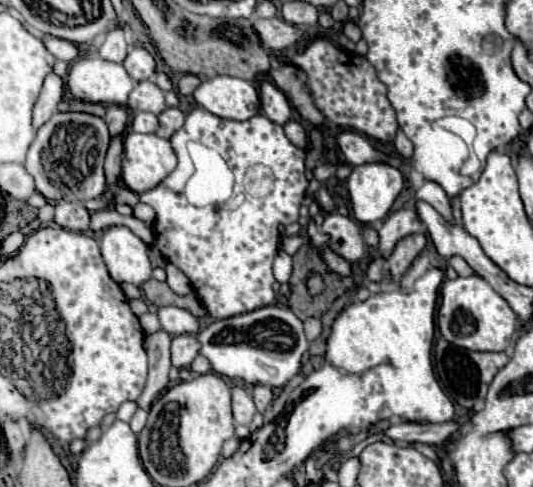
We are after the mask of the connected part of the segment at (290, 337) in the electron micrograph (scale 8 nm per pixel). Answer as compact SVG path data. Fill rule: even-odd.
M279 305L213 321L197 333L197 341L201 343L199 353L209 359L215 373L269 387L283 387L291 377L295 377L301 369L301 355L309 347L303 333L303 323L291 309Z

